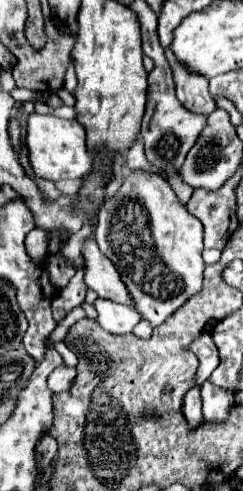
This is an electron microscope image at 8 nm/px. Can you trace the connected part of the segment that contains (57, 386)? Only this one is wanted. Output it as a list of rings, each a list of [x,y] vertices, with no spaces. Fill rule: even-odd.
[[[61,364],[59,368],[55,368],[53,374],[49,374],[49,388],[53,392],[63,392],[73,384],[73,380],[75,380],[75,368]]]

